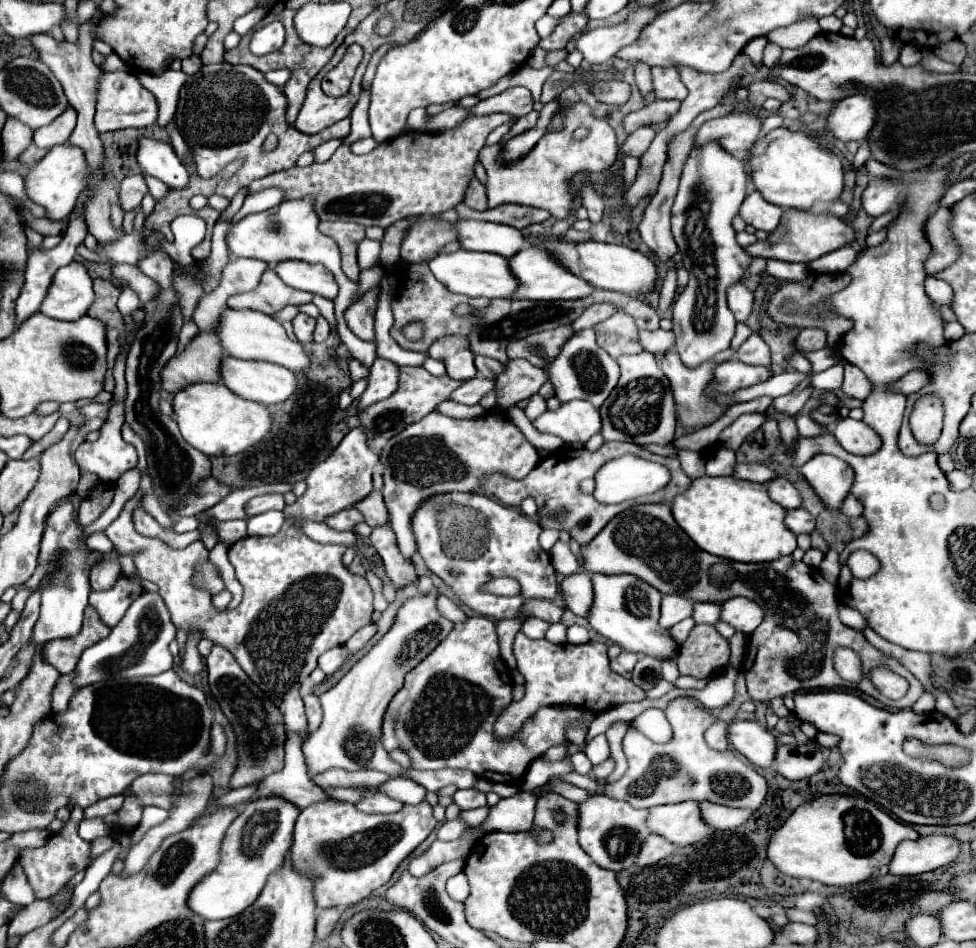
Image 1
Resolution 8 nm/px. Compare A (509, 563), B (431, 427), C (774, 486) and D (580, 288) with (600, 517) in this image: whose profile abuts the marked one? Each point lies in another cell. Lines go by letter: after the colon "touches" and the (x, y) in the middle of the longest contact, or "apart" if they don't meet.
A: touches (504, 504)
B: touches (506, 474)
C: apart
D: apart

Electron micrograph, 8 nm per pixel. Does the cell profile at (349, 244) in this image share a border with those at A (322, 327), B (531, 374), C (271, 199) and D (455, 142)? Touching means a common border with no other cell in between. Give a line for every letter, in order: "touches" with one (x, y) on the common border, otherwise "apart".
A: apart
B: apart
C: apart
D: touches (344, 221)

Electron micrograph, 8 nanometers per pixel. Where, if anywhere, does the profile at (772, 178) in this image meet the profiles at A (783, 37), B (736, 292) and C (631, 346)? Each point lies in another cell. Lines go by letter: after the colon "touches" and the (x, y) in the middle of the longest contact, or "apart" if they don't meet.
A: apart
B: apart
C: apart

